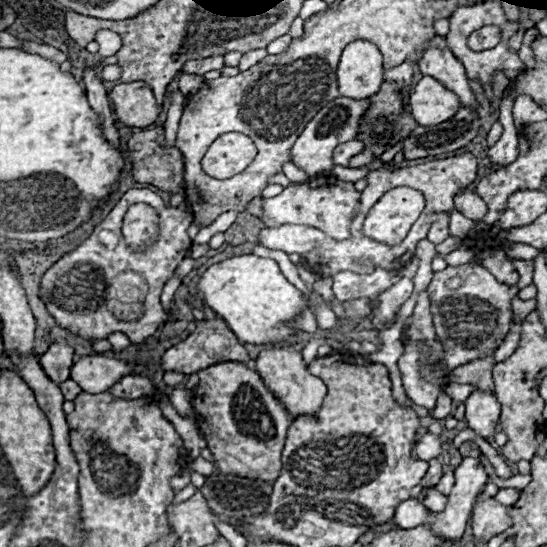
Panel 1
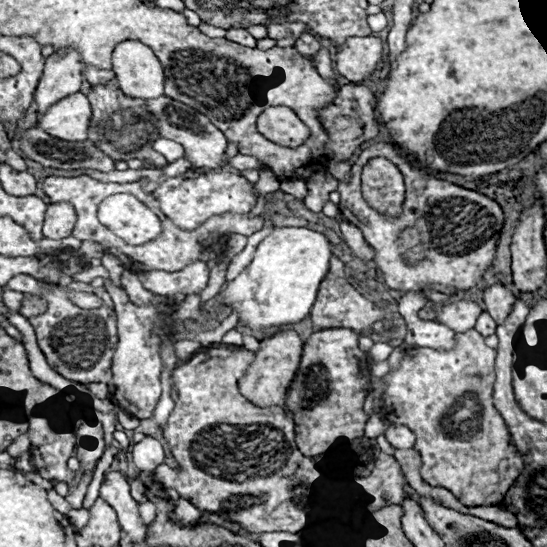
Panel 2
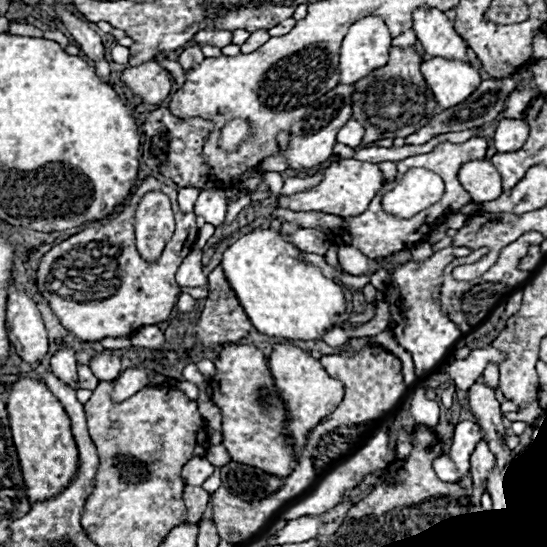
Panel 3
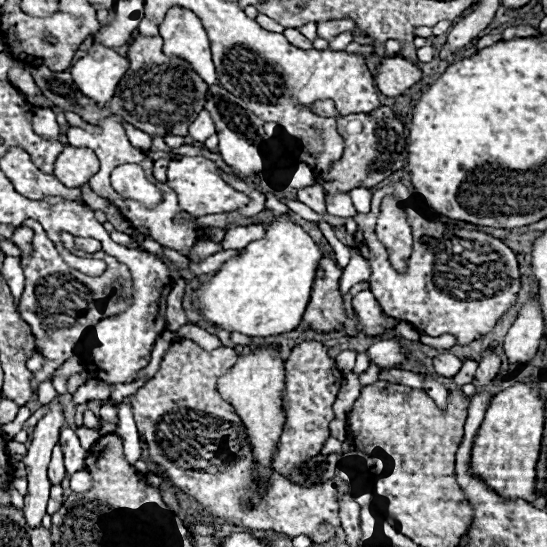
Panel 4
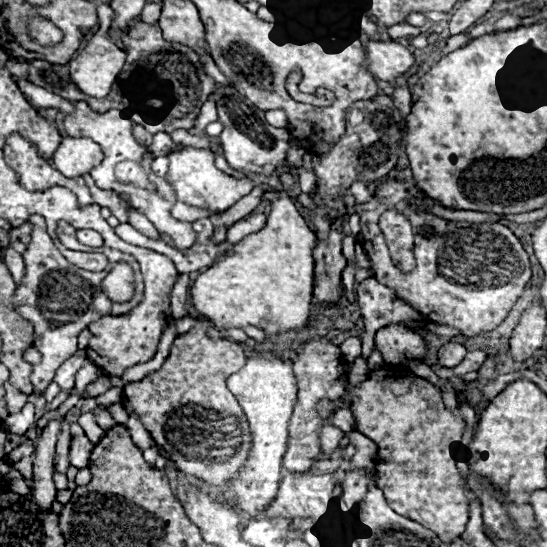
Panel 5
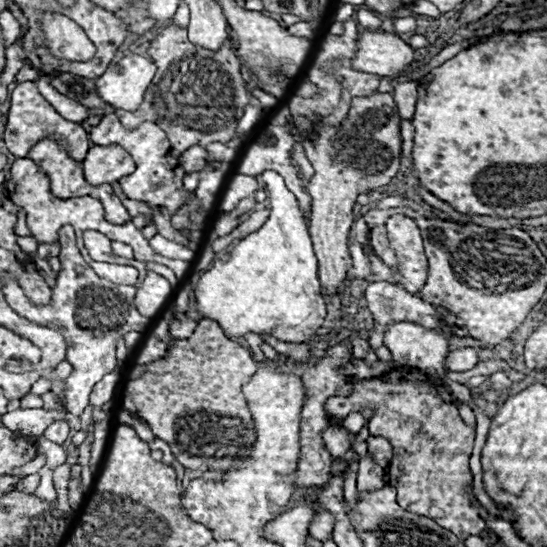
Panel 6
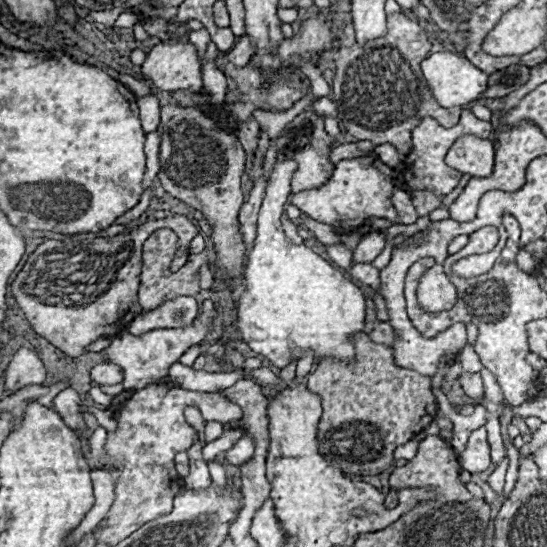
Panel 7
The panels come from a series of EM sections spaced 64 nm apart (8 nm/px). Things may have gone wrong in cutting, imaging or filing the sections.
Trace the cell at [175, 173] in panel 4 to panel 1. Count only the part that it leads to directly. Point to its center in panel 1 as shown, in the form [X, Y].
[325, 203]

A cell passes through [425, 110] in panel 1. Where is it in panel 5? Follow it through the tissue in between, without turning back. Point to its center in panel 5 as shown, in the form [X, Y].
[95, 70]

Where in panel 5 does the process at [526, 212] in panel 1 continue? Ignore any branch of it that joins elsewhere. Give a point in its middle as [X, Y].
[35, 174]

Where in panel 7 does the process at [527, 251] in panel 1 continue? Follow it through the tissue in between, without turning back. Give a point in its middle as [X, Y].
[499, 303]

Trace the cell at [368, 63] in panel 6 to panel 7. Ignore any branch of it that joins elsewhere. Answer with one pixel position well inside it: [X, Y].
[172, 65]

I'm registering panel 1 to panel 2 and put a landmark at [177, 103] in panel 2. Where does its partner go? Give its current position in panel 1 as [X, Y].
[327, 109]

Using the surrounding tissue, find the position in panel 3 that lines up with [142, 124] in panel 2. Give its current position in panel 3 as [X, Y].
[373, 104]

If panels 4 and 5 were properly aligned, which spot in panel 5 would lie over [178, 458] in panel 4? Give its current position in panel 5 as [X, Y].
[186, 450]

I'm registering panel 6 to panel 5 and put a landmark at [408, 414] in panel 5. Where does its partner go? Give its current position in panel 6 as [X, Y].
[422, 415]

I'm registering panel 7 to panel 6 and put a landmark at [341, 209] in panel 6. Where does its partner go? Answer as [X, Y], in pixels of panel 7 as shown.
[214, 221]

